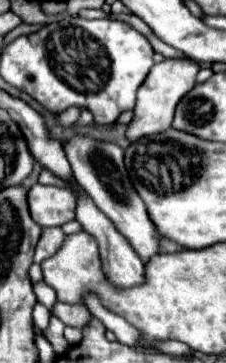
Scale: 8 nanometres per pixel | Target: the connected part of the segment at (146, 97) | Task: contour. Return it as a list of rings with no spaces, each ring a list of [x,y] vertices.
[[[162,60],[160,64],[154,64],[142,86],[138,88],[138,98],[134,106],[134,118],[126,128],[126,138],[128,142],[136,142],[142,136],[150,134],[160,134],[172,128],[172,116],[178,100],[194,88],[196,84],[196,74],[198,74],[198,64],[190,60]]]

